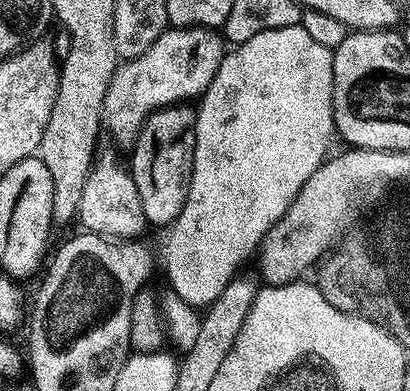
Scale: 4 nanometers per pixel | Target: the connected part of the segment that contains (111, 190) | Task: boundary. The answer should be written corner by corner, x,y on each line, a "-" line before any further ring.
106,147
94,156
84,194
80,196
80,209
76,216
87,232
116,239
132,239
141,236
148,227
144,217
144,205
140,205
140,193
136,193
136,181
130,176
130,168
112,148

